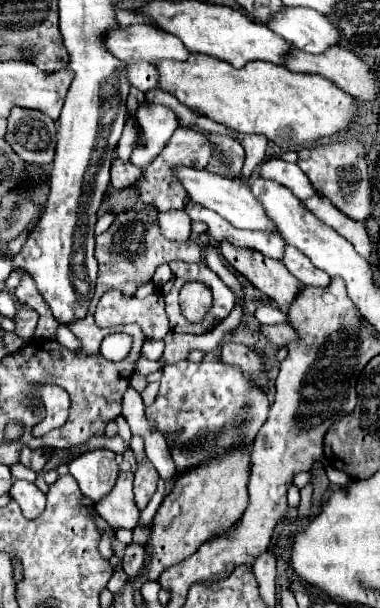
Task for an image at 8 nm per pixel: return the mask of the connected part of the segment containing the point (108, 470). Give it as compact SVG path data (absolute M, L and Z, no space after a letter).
M91 450L91 452L77 456L69 464L69 472L77 480L81 494L85 498L93 500L93 504L97 504L111 492L111 488L117 480L119 468L115 462L115 452Z

